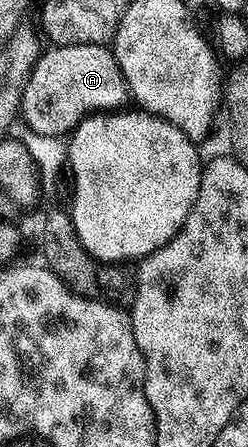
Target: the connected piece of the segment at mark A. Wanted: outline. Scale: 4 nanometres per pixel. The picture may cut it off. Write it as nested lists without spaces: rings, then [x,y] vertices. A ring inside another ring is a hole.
[[[56,45],[44,48],[39,58],[35,60],[35,65],[31,68],[26,83],[23,84],[23,93],[19,99],[19,113],[21,121],[24,121],[22,124],[37,135],[63,139],[91,114],[118,110],[128,104],[126,101],[129,101],[129,94],[123,72],[114,52],[107,45]]]

